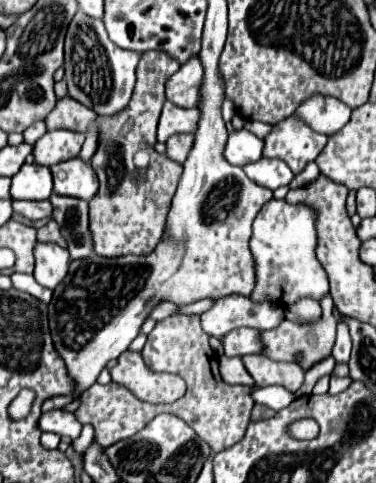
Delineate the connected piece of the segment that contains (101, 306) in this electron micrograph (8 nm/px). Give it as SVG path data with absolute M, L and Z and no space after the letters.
M200 55L200 59L206 71L202 85L202 93L206 97L198 105L198 109L202 111L202 119L194 133L196 141L188 159L184 161L184 173L180 177L178 191L172 199L172 207L166 219L168 221L166 239L162 239L156 245L156 249L144 257L122 255L108 259L100 255L90 255L88 259L72 261L68 275L54 289L54 297L48 305L50 333L58 353L64 357L68 371L72 373L72 379L78 383L74 395L80 395L84 389L88 389L96 381L104 365L110 359L120 357L120 353L124 353L130 347L130 343L140 333L144 321L158 303L170 301L176 305L190 305L204 297L224 297L228 293L248 295L256 285L256 261L252 257L248 243L252 233L252 221L256 219L262 205L272 199L272 191L256 185L254 181L248 181L242 167L230 165L224 159L224 145L228 141L228 131L220 115L220 105L224 101L222 93L224 85L218 73L220 55Z

